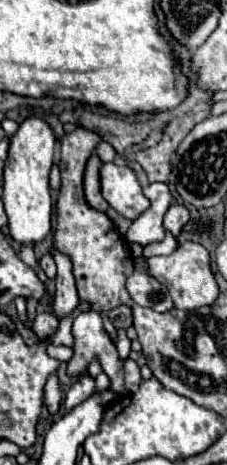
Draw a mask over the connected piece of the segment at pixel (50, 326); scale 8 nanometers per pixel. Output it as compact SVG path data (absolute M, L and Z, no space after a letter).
M39 313L31 329L39 339L49 339L57 331L57 325L59 325L59 319L53 313Z

